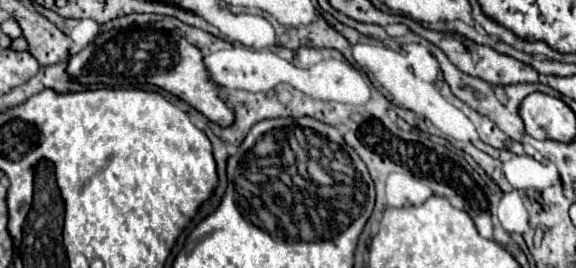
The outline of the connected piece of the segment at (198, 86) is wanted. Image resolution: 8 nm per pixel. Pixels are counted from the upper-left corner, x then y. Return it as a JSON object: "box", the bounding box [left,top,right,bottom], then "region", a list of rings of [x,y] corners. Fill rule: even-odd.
{"box":[67,25,233,127],"region":[[[131,25],[127,29],[107,31],[69,59],[67,75],[83,89],[137,89],[153,85],[177,95],[217,125],[225,127],[233,123],[233,111],[219,99],[217,85],[209,79],[201,51],[181,33],[155,31],[149,25]]]}

